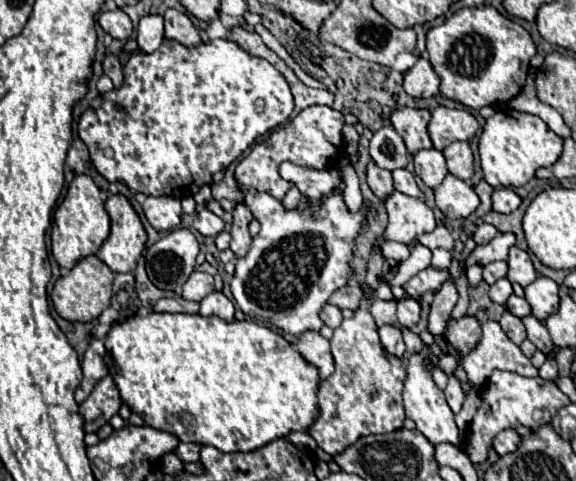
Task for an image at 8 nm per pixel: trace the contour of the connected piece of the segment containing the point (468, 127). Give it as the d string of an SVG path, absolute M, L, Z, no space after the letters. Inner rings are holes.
M437 106L431 114L433 116L427 130L437 150L443 150L457 140L469 142L479 130L479 122L467 110L451 110L445 106Z

